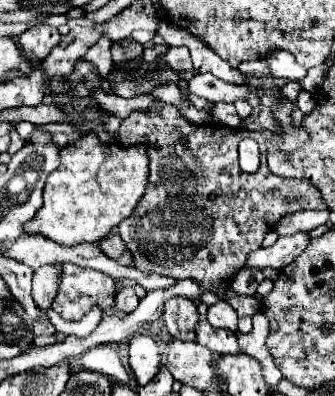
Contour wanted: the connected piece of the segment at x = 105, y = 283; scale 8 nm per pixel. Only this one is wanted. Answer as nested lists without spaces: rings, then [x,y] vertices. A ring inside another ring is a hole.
[[[66,263],[64,283],[58,289],[52,309],[66,321],[78,321],[92,307],[100,307],[108,313],[114,307],[114,293],[116,285],[108,275]]]

